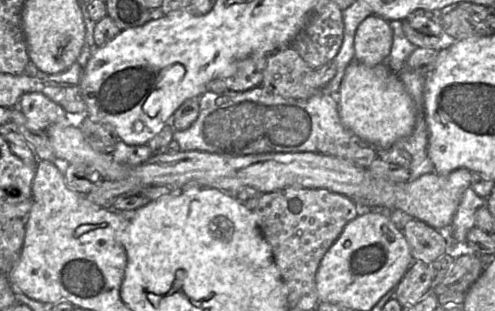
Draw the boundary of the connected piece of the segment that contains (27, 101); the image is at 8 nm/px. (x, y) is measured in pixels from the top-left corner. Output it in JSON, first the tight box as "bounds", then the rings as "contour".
{"bounds":[17,92,67,131],"contour":[[[39,92],[23,94],[17,106],[34,130],[46,131],[49,126],[67,119],[60,105]]]}

